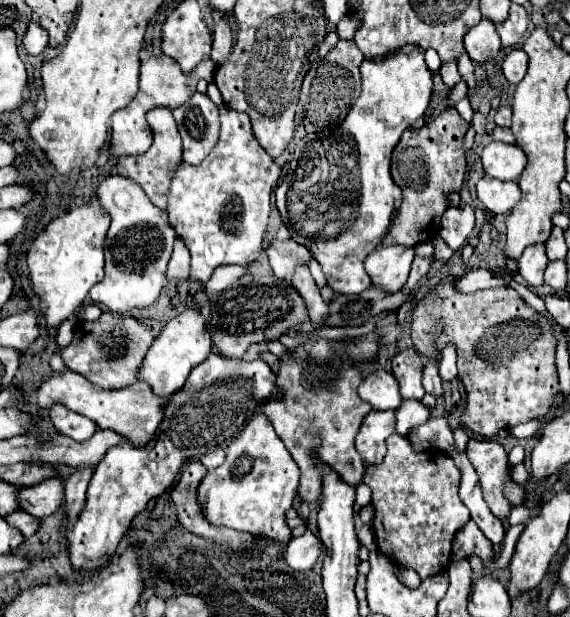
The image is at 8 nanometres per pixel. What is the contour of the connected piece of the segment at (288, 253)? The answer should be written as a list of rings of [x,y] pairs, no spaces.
[[[292,239],[272,241],[272,245],[268,247],[268,257],[274,269],[274,275],[278,279],[290,279],[298,265],[310,263],[310,251]]]

